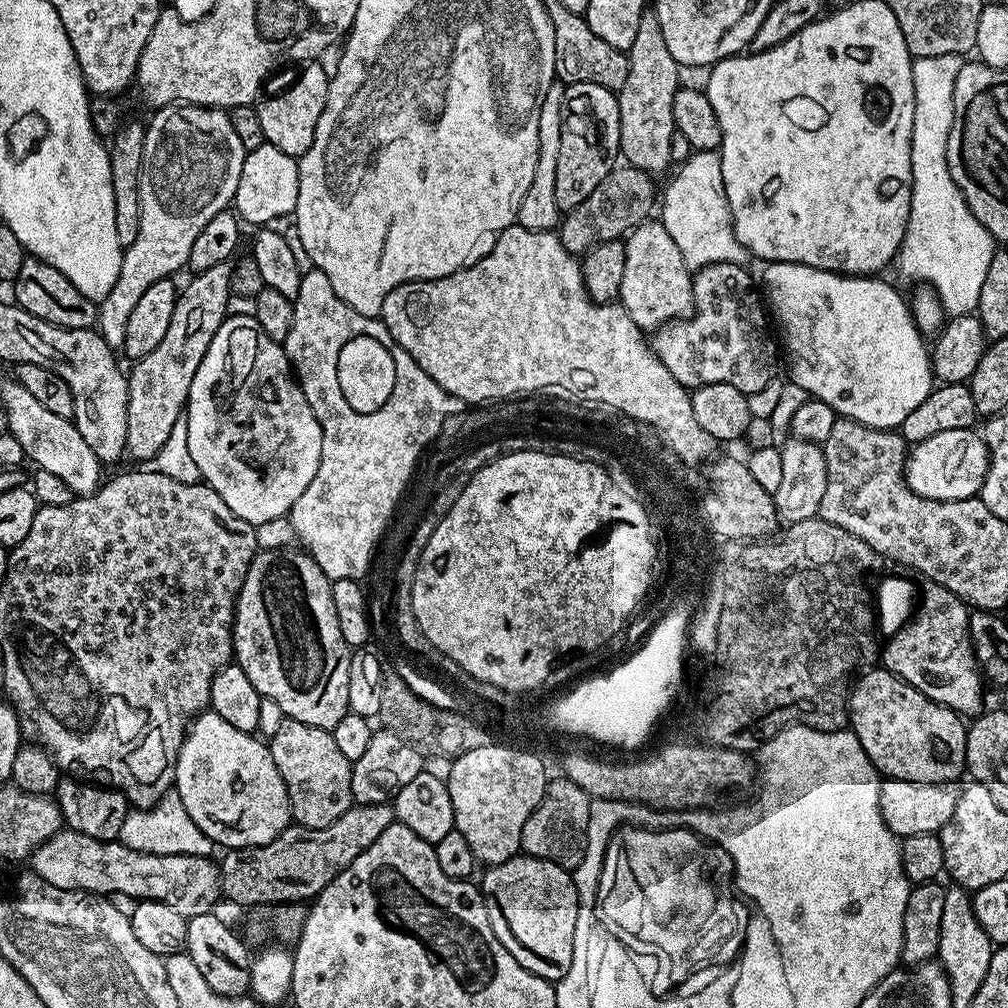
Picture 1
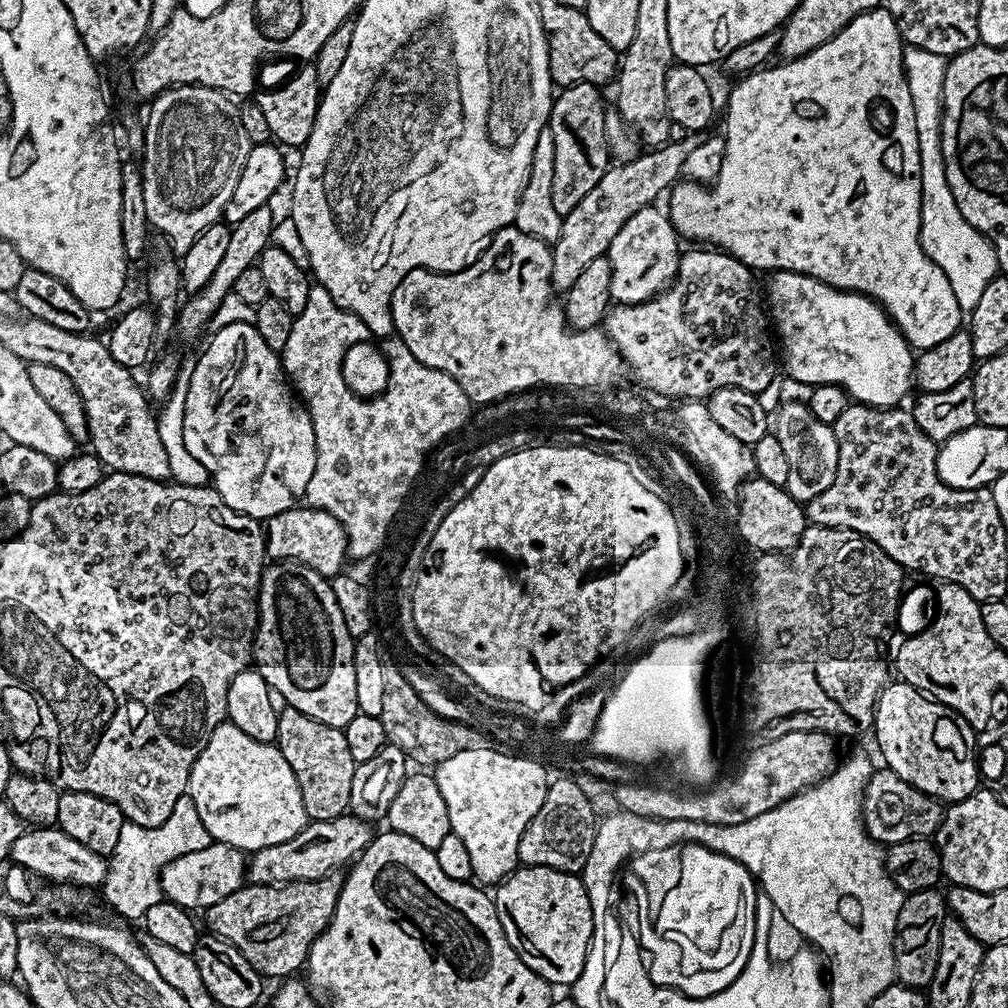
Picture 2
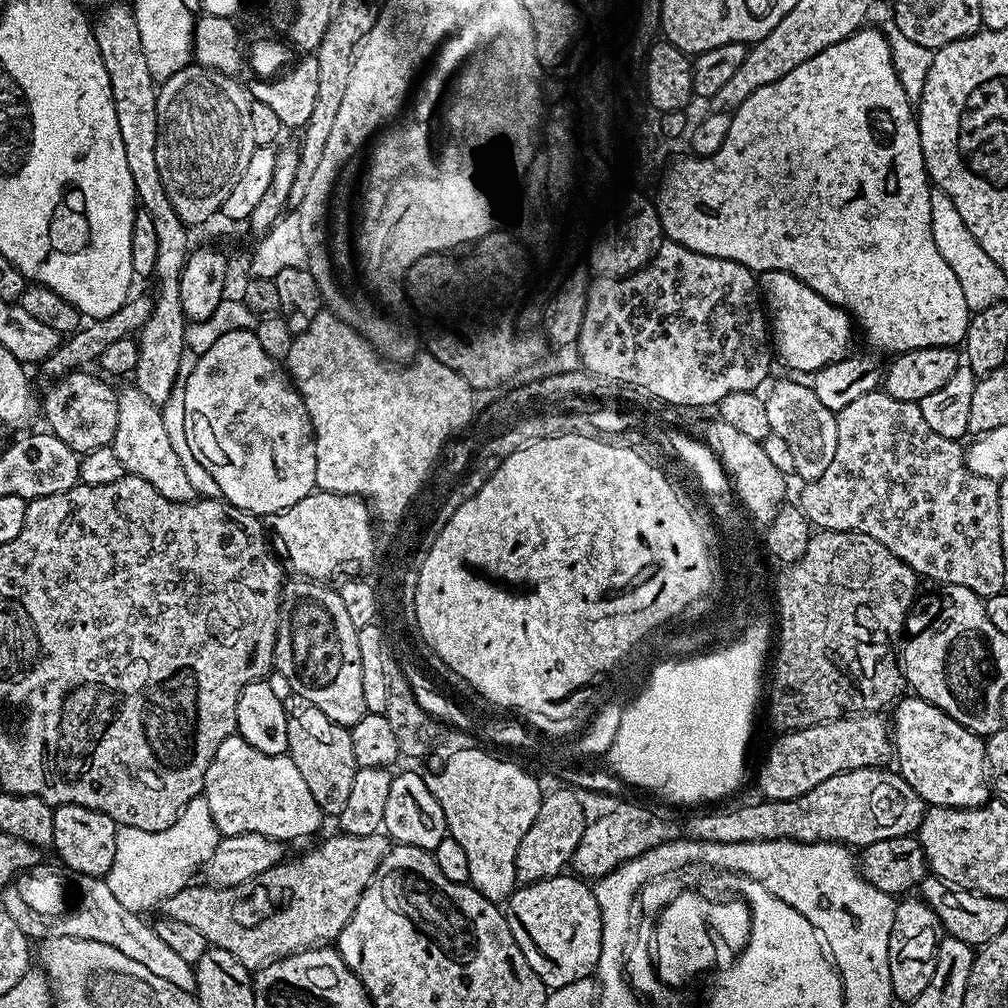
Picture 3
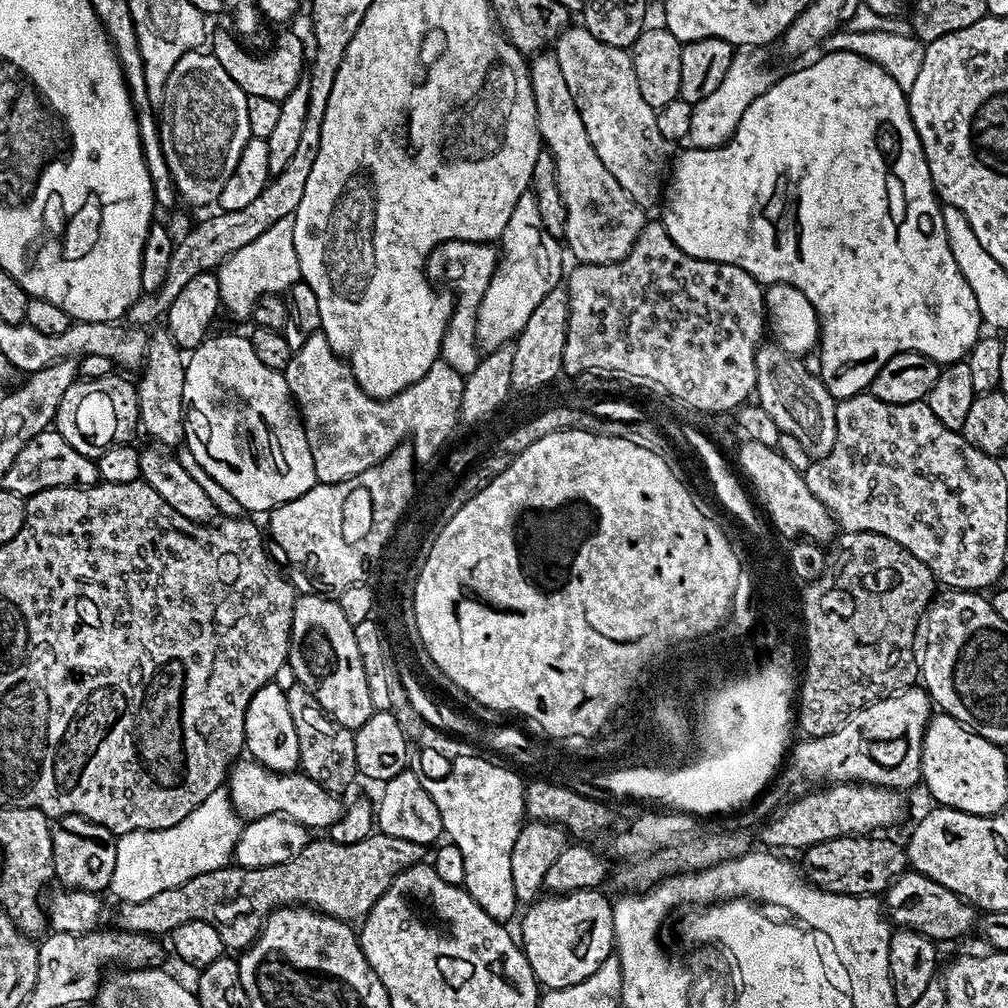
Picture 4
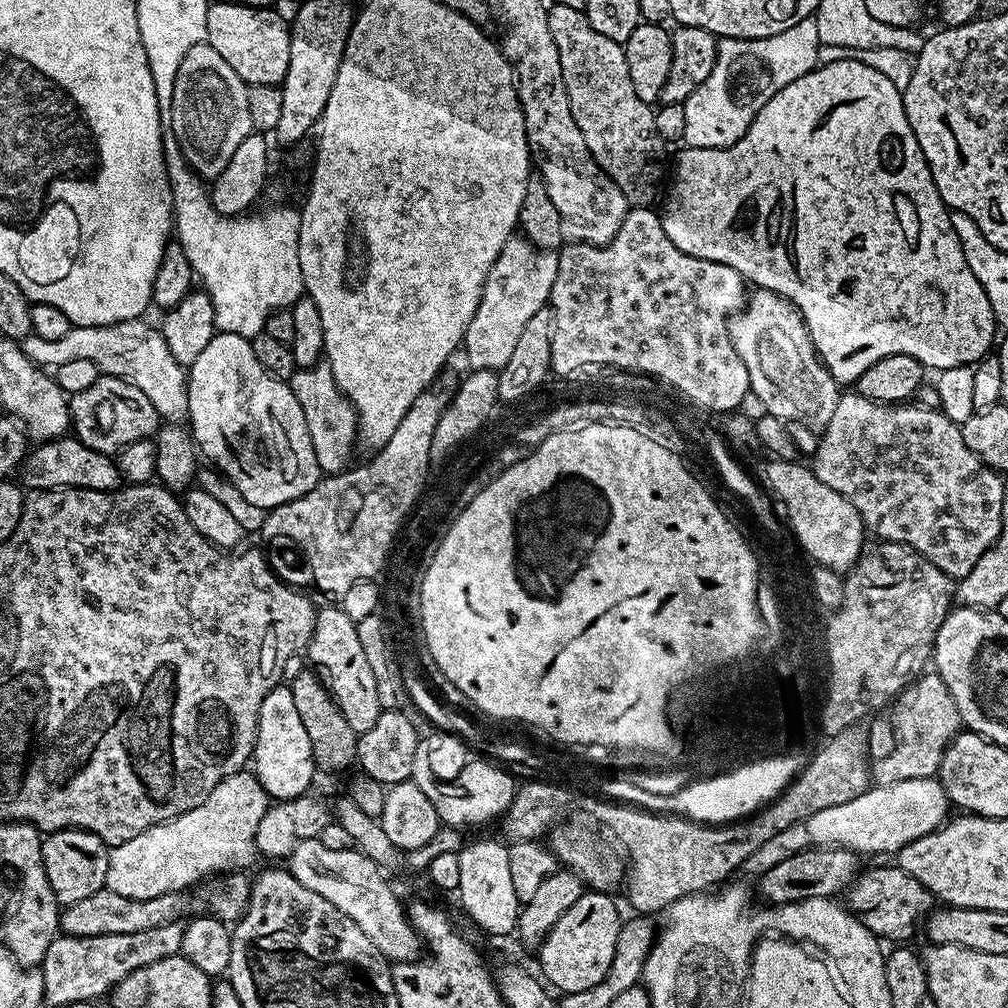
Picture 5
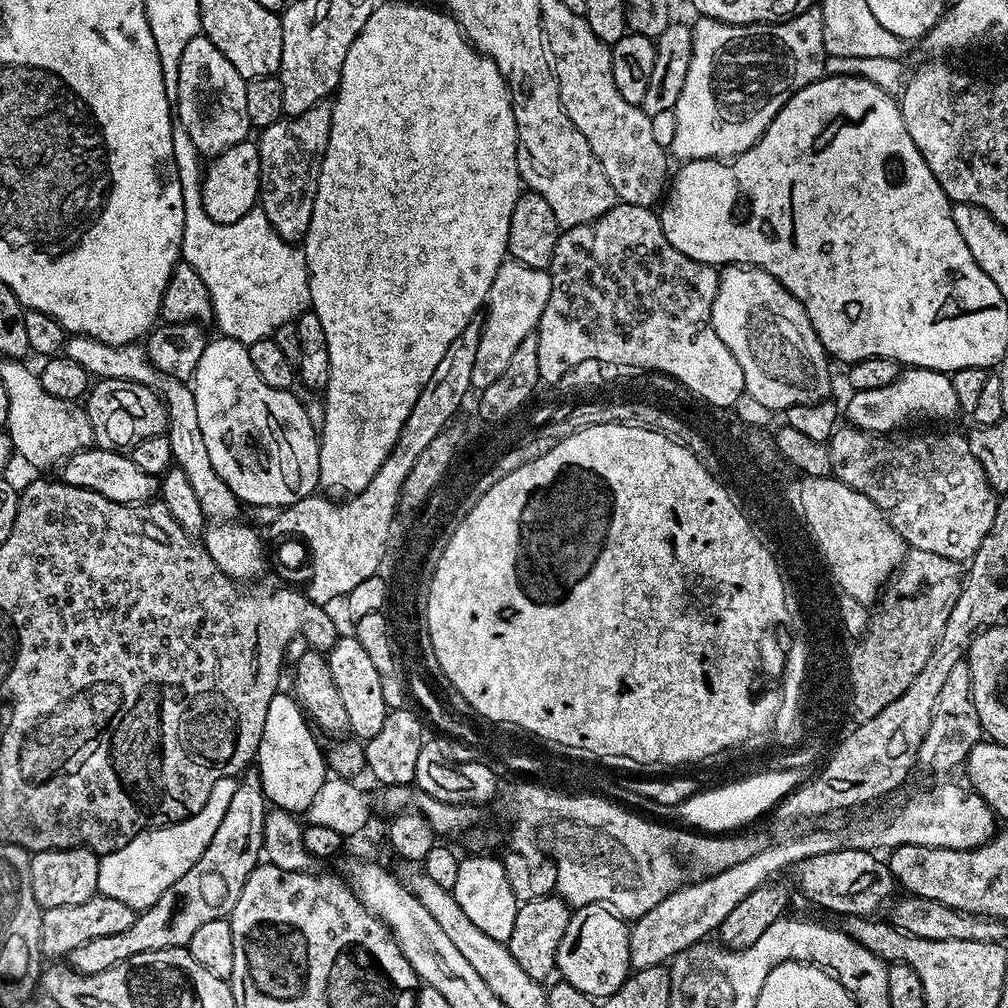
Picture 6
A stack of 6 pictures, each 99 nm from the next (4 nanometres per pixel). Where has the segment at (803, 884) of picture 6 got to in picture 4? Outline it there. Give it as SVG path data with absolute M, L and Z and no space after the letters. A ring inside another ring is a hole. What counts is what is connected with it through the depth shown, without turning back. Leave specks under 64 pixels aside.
M906 871L888 887L882 896L882 907L887 919L896 928L913 928L933 942L940 940L956 940L978 924L978 912L970 902L966 902L954 890L946 890L946 886L934 882L934 878L926 878L921 872Z

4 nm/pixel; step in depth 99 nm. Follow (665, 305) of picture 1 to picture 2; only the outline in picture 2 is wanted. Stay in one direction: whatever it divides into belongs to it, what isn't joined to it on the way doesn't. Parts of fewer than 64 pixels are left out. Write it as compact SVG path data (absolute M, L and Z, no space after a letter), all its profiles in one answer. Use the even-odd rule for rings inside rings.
M658 207L638 210L628 220L627 227L620 229L610 242L606 255L610 262L610 294L616 304L641 304L651 300L676 277L682 255L681 241L667 211Z

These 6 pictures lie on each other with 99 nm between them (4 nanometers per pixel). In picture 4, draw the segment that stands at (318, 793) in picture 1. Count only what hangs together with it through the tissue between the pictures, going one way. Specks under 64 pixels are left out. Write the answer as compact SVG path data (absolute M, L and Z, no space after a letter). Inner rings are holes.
M297 684L288 692L288 705L290 706L290 718L294 718L294 731L298 734L298 754L300 755L299 771L308 776L318 786L322 786L328 792L344 794L344 791L352 784L352 779L357 779L356 759L354 758L354 732L353 729L343 728L339 722L331 716L318 702L315 691L311 688L303 688Z

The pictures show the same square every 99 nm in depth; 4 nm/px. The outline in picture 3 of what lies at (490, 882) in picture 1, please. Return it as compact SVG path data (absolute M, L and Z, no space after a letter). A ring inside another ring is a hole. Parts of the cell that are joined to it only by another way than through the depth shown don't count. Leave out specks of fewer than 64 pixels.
M561 874L533 884L525 884L517 887L508 897L502 911L510 926L510 934L514 934L518 950L522 950L522 958L530 962L530 970L538 974L545 988L561 988L570 982L589 979L595 973L602 950L602 910L598 906L591 883L575 874Z

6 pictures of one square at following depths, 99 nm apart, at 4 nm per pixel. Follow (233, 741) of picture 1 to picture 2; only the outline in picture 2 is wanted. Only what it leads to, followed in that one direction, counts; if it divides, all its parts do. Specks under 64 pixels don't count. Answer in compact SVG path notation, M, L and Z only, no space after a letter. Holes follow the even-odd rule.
M230 722L219 724L214 734L210 734L206 746L190 770L186 794L194 802L194 810L198 810L198 818L202 818L202 826L206 826L213 841L239 848L245 854L257 852L266 846L278 846L278 842L294 838L294 834L310 823L306 806L302 806L298 778L294 778L290 762L282 758L282 750L275 743L258 742L250 738L250 734L242 734L242 730Z

